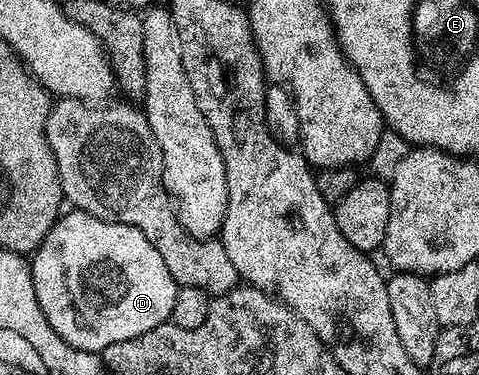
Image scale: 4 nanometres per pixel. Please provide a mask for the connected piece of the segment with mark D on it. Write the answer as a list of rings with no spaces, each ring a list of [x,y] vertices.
[[[64,212],[54,227],[30,258],[33,291],[49,327],[65,339],[67,345],[77,347],[86,353],[102,354],[105,347],[113,343],[125,343],[125,339],[137,339],[153,327],[161,327],[171,320],[174,299],[180,286],[175,284],[165,259],[157,252],[157,247],[137,231],[132,225],[109,223],[88,213]]]

